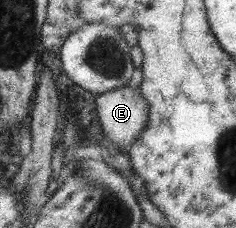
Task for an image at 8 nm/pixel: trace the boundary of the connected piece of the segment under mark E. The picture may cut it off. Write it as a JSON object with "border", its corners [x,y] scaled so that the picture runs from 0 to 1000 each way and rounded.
{"border":[[[525,368],[403,425],[403,482],[432,583],[508,654],[559,632],[631,522],[631,461],[593,421],[585,390],[559,395]]]}

